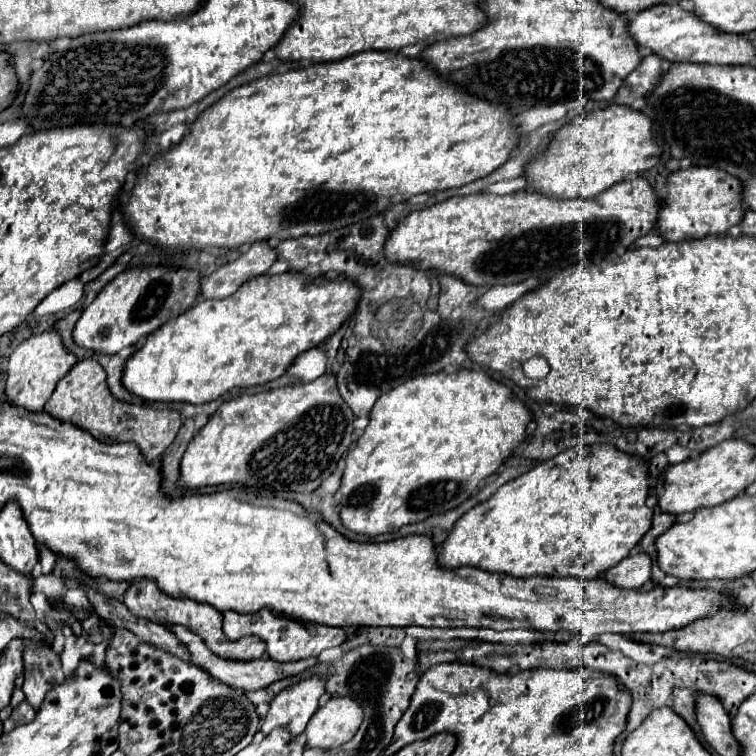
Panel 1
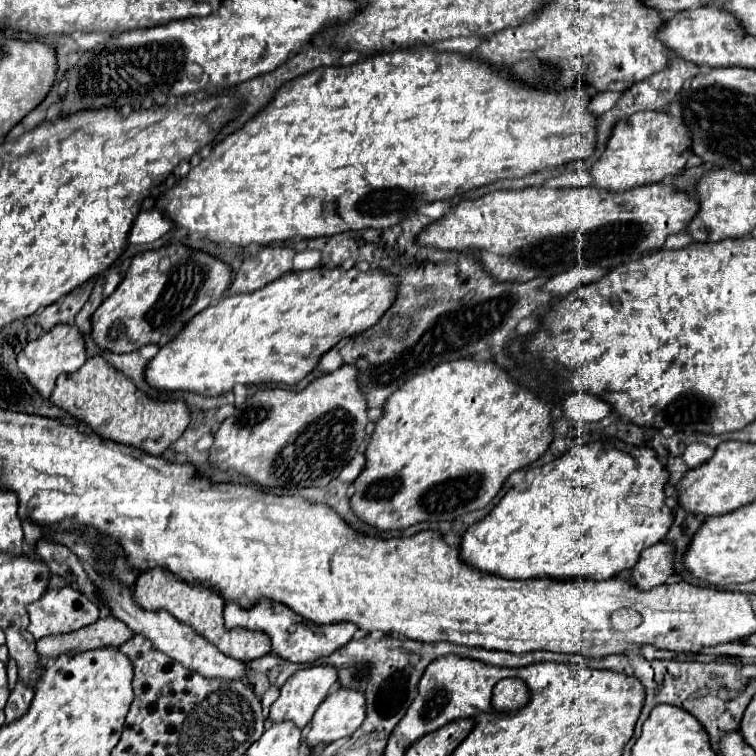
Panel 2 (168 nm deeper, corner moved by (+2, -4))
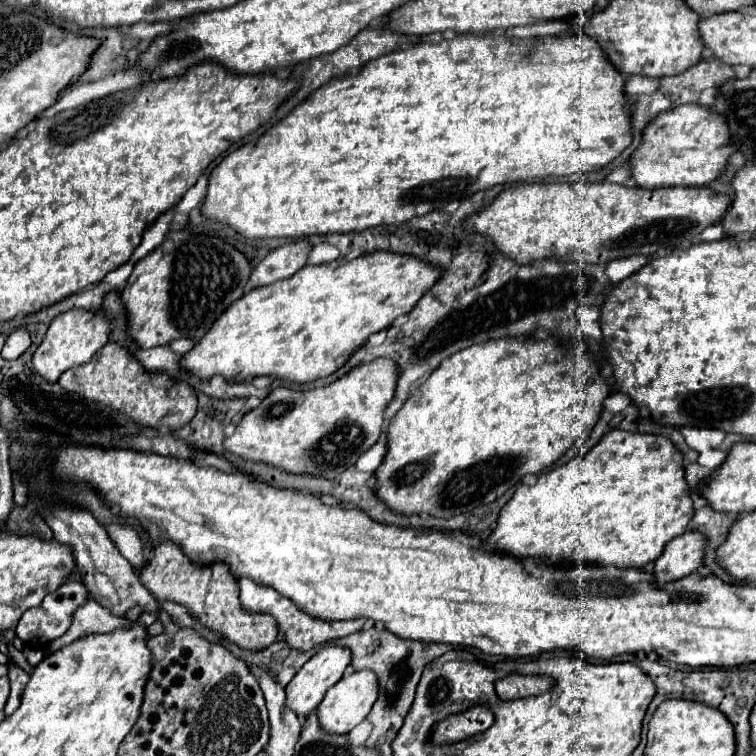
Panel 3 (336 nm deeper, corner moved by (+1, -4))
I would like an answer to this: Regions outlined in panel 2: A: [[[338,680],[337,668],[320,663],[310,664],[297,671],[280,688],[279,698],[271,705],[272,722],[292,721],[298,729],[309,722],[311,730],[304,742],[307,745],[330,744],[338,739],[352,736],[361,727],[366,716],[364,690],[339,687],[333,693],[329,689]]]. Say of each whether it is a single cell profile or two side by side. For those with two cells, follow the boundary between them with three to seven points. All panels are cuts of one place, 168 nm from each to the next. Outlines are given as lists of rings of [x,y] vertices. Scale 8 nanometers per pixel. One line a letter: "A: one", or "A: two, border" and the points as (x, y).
A: two, border (329, 693), (316, 707), (310, 721)

